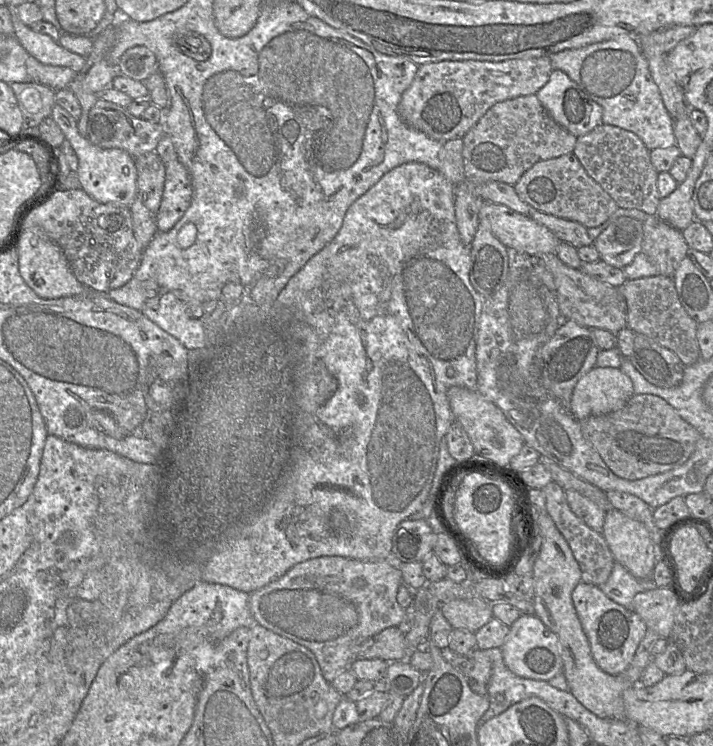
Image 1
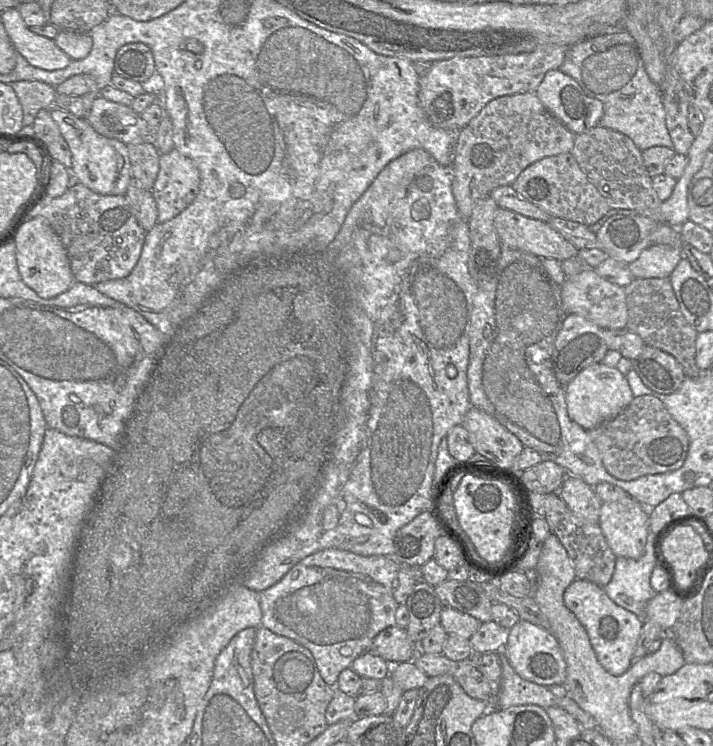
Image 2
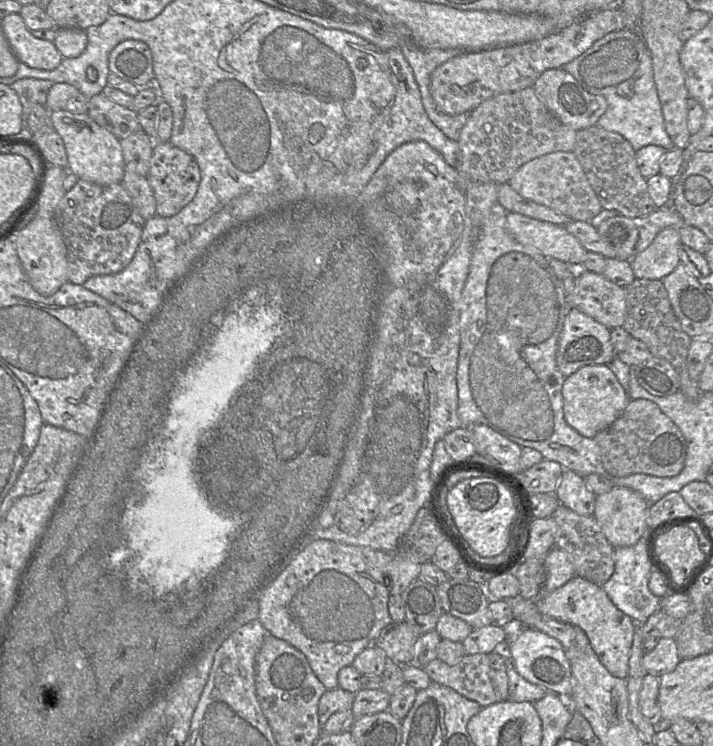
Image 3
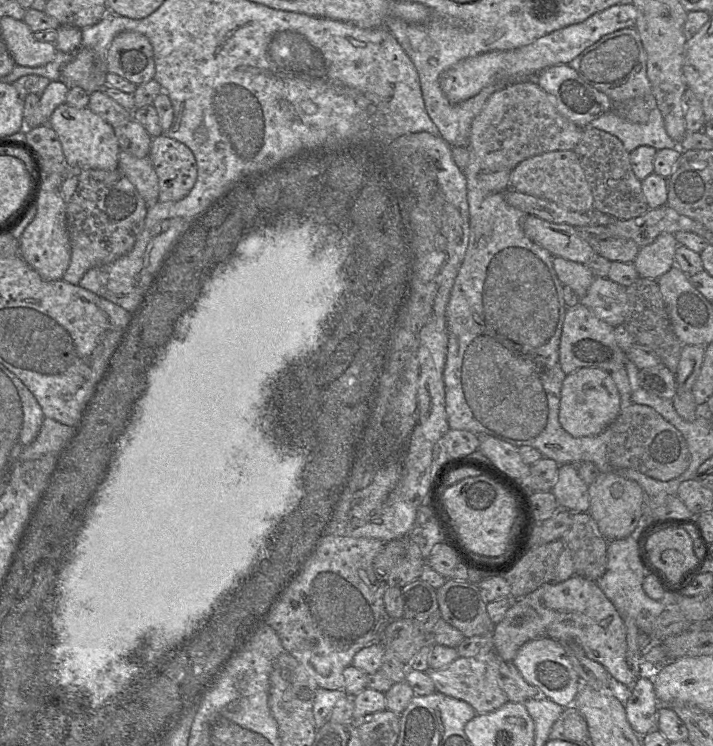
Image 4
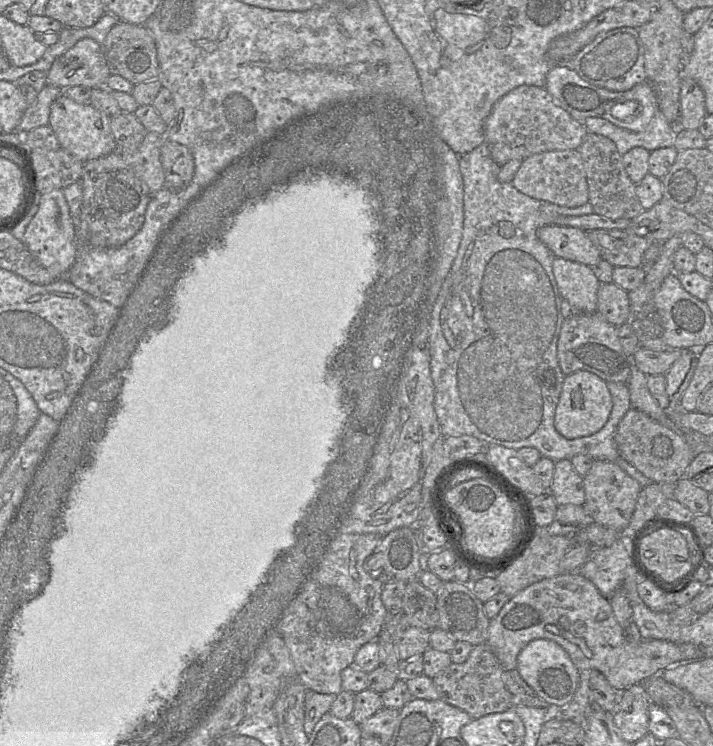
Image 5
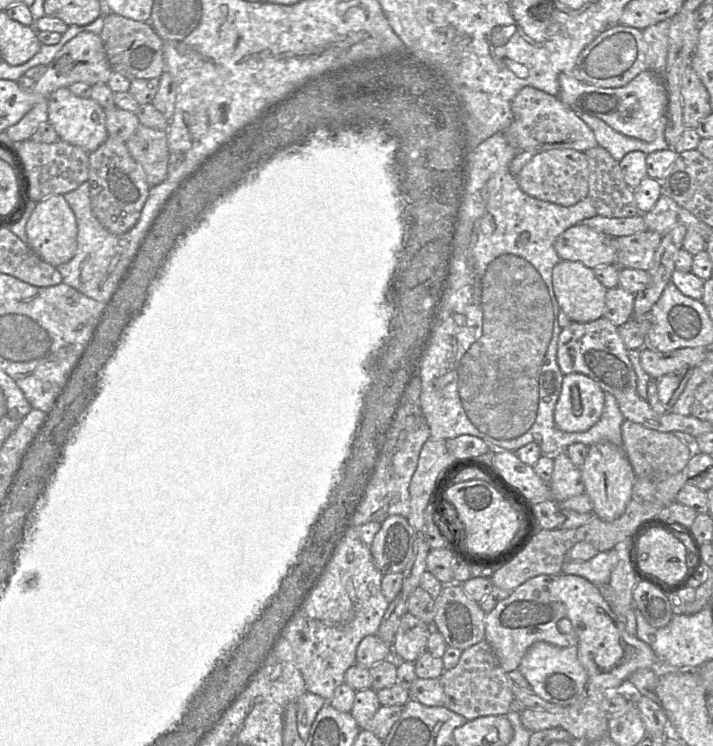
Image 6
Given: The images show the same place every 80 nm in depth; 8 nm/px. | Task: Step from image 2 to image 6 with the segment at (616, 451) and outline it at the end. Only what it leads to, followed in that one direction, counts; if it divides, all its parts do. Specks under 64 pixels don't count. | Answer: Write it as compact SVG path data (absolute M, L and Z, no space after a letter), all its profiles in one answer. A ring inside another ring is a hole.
M630 420L621 425L622 448L635 472L636 477L653 482L660 482L683 471L694 452L693 446L688 446L671 432L659 432L645 428Z

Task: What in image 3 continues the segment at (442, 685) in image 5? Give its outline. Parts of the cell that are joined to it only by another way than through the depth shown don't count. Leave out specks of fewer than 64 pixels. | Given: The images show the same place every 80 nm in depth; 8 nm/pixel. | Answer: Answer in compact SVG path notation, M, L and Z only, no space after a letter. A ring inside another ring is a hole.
M466 654L454 665L435 658L422 668L432 682L455 690L482 708L498 702L489 676L488 654Z

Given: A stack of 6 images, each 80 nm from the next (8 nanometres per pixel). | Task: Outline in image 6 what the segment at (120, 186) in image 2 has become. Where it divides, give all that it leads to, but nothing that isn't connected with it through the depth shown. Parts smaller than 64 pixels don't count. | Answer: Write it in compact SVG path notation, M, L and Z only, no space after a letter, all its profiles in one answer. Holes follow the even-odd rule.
M67 87L52 92L48 97L48 122L58 137L88 153L95 151L108 138L104 108L90 98L74 95Z

